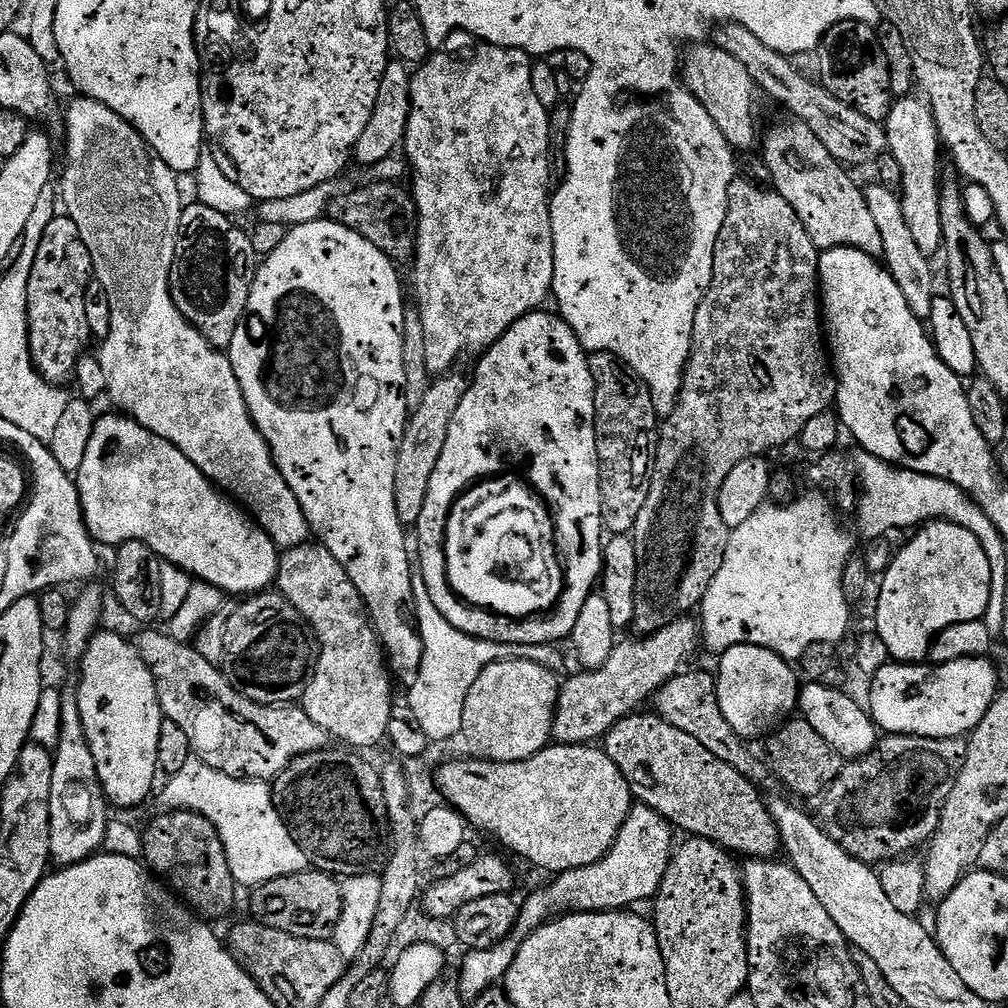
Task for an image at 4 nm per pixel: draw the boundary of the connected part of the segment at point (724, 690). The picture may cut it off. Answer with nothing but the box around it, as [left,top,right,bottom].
[715,644,802,742]

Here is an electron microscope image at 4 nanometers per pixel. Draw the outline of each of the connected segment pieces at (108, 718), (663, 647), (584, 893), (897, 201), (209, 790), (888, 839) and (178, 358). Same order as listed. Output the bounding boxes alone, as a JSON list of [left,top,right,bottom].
[[74,632,166,808],[552,618,702,745],[458,802,672,1001],[863,182,938,322],[159,758,310,890],[818,735,967,866],[58,96,310,550]]

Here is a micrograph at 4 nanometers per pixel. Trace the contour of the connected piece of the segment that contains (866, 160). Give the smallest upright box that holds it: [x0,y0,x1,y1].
[714,23,889,165]

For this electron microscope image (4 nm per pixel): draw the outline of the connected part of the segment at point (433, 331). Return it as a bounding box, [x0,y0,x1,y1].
[402,46,554,374]

